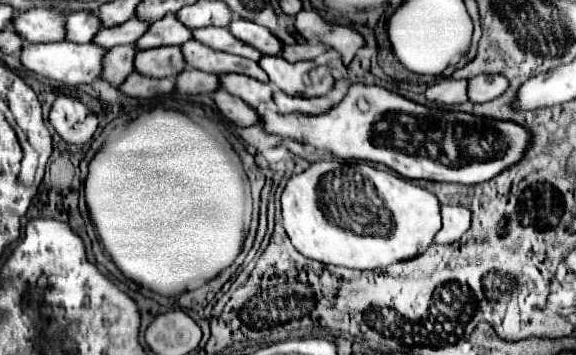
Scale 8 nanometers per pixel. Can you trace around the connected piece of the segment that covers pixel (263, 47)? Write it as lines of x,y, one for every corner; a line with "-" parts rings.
233,19
231,27
227,27
239,41
249,43
263,55
279,55
281,53
281,41
265,27
251,23
247,19

